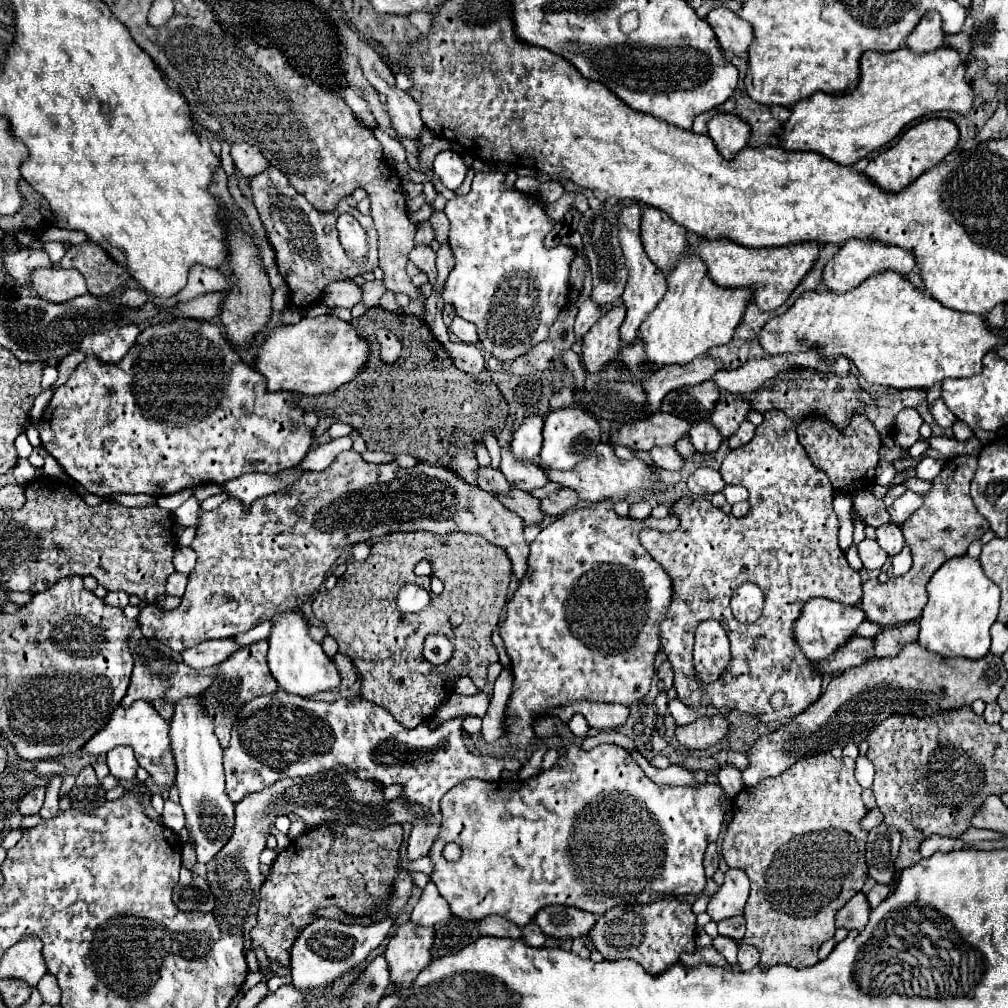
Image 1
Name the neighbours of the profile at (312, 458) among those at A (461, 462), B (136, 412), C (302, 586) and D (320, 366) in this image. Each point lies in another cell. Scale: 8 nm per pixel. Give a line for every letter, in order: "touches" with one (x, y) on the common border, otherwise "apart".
A: apart
B: touches (304, 456)
C: touches (329, 465)
D: apart

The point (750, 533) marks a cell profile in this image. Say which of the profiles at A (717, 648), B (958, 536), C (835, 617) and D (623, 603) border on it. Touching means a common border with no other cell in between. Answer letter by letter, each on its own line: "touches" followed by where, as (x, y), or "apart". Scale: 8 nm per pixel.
A: touches (694, 645)
B: touches (861, 593)
C: touches (800, 614)
D: touches (661, 566)

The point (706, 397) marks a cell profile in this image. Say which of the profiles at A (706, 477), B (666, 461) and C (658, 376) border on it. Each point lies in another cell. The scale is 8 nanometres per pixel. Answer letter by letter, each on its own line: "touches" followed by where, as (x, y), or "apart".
A: apart
B: apart
C: touches (681, 387)

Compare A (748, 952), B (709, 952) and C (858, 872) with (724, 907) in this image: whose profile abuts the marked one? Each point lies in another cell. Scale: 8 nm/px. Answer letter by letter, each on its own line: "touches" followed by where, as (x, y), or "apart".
A: apart
B: apart
C: touches (749, 884)

